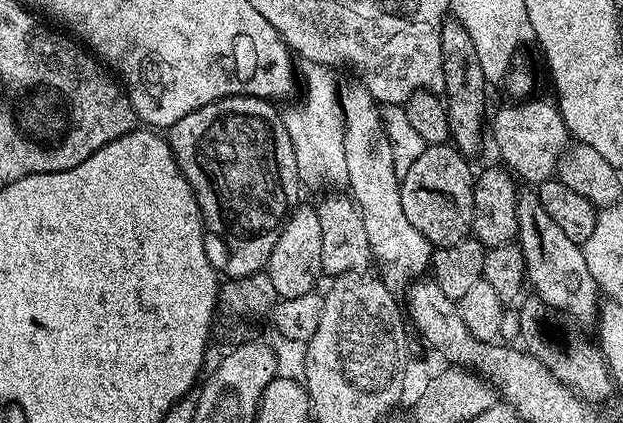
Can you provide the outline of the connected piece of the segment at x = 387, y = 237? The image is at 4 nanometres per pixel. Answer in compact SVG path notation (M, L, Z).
M358 83L344 84L339 91L339 102L343 108L346 188L363 216L365 235L369 235L367 247L370 256L379 260L381 280L392 293L399 295L413 279L422 278L428 272L433 246L421 231L417 231L417 227L413 227L413 223L409 223L405 207L401 207L401 179L393 167L393 147L383 127L379 102L364 85Z

